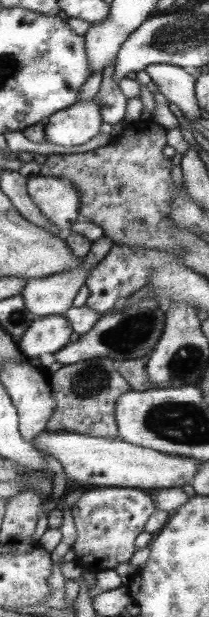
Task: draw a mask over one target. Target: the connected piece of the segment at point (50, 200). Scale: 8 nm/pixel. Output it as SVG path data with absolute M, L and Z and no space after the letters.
M39 174L26 179L34 205L65 235L74 221L80 218L80 193L73 188L72 181L69 178L44 177Z

